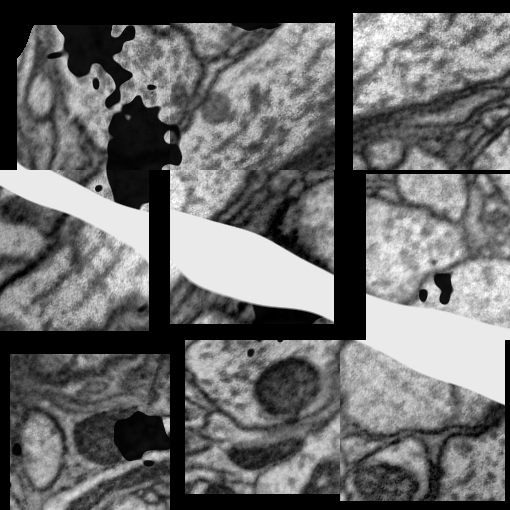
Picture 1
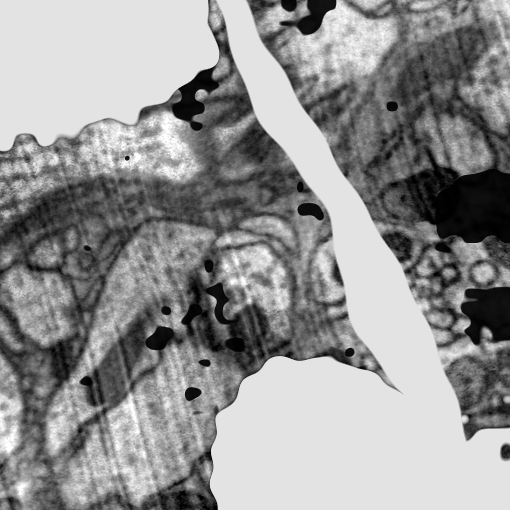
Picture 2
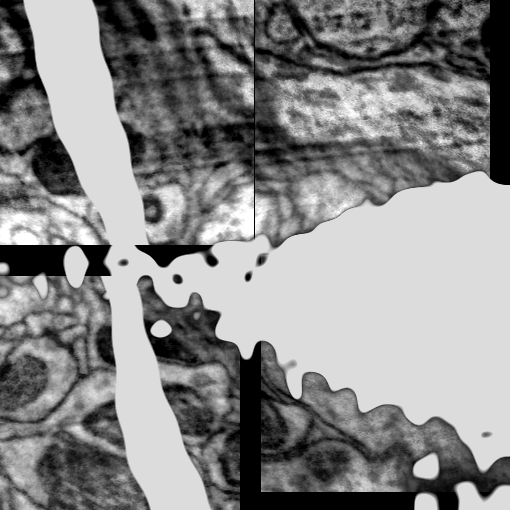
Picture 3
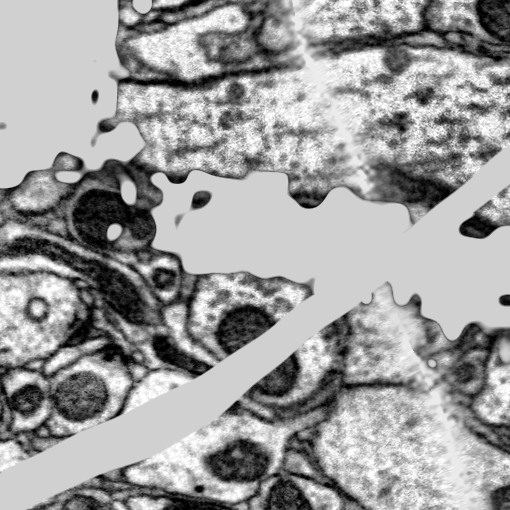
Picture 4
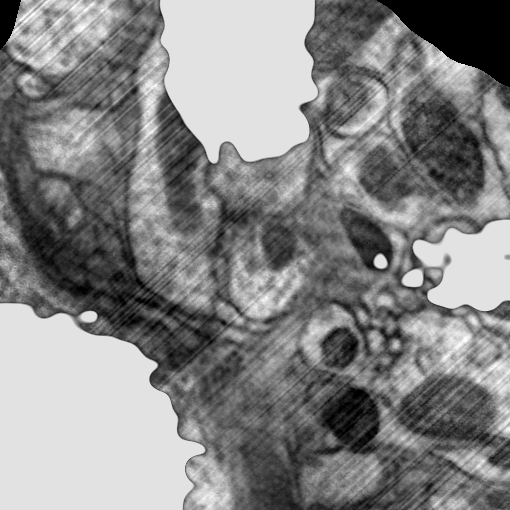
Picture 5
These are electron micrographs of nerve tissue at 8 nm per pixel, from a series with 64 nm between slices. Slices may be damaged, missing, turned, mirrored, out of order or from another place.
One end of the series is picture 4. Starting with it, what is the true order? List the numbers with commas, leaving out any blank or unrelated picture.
4, 1, 3, 2, 5

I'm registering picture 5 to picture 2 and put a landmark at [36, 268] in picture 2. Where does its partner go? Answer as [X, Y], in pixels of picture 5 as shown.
[57, 173]

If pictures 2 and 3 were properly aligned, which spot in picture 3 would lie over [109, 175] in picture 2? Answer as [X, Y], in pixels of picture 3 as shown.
[385, 135]

